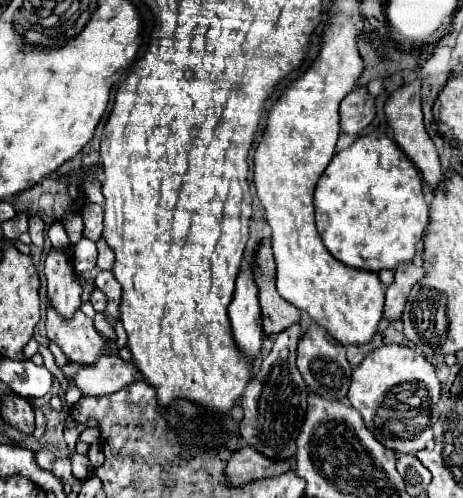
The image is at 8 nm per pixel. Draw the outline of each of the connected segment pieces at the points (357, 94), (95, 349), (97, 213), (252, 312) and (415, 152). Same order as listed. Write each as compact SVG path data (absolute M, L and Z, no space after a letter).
M356 87L340 103L340 129L342 133L356 135L374 119L374 99L368 95L366 87Z
M48 303L46 331L48 331L48 339L66 353L70 363L78 363L78 365L94 363L94 359L102 355L104 345L110 345L114 353L118 353L116 343L108 343L106 339L102 339L94 329L94 321L88 319L82 311L76 311L72 317L62 317Z
M92 203L84 205L82 217L84 217L82 235L96 243L100 239L100 235L102 235L102 205L92 205Z
M252 269L238 273L234 301L228 307L228 315L232 321L232 331L238 343L238 349L252 359L260 355L260 347L264 341L260 305L258 305L258 287L254 283Z
M418 81L416 83L408 83L400 89L396 89L386 105L384 105L384 113L388 117L388 125L392 127L392 133L394 133L394 141L398 143L398 147L410 157L410 161L418 167L422 179L426 181L428 189L436 189L446 177L442 173L442 165L440 165L440 159L438 159L438 153L434 149L434 143L432 139L428 137L426 129L424 129L424 123L422 123L422 105L420 105L420 85Z

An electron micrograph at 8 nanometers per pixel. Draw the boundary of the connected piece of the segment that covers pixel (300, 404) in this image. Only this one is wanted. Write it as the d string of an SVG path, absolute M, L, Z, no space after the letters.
M298 323L276 335L270 355L262 361L260 371L252 377L240 399L240 405L244 409L244 419L240 427L242 439L252 449L272 461L284 461L296 453L296 437L302 427L302 419L306 417L308 389L294 361L296 343L300 341L300 335L302 329Z

